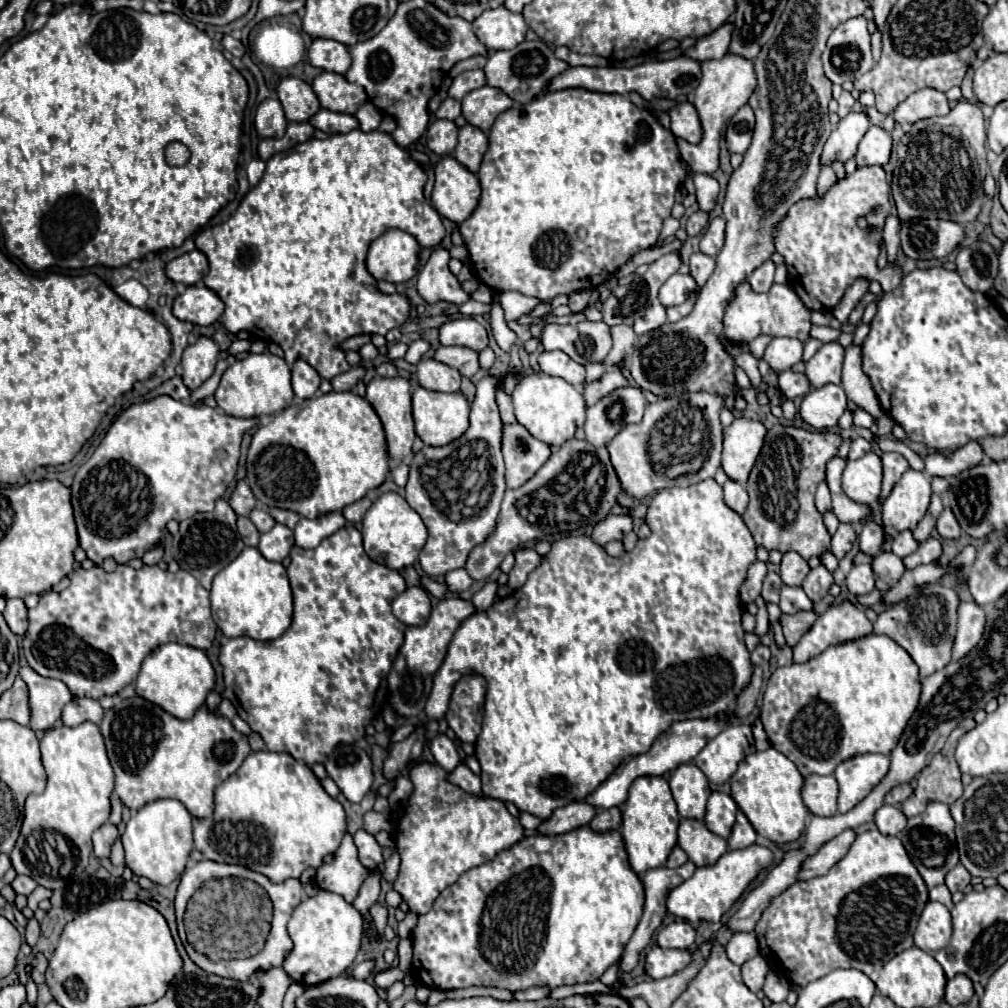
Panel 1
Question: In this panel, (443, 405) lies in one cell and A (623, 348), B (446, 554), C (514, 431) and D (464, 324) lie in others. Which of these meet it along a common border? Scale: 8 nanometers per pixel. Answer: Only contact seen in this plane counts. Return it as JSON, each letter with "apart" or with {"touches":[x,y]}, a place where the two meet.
{"A":"apart","B":{"touches":[456,438]},"C":"apart","D":"apart"}

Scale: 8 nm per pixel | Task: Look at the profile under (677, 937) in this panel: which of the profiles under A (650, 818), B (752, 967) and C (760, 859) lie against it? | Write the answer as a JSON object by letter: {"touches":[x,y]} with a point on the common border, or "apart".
{"A":"apart","B":"apart","C":{"touches":[686,920]}}

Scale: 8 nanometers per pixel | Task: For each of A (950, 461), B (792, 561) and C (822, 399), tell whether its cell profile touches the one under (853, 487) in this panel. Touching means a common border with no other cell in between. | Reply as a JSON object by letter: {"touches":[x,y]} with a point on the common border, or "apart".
{"A":"apart","B":"apart","C":"apart"}

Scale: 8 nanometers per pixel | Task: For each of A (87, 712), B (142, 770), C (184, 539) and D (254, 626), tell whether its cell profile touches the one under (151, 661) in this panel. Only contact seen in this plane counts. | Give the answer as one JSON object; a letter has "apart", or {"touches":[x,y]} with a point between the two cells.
{"A":"apart","B":{"touches":[167,710]},"C":"apart","D":"apart"}

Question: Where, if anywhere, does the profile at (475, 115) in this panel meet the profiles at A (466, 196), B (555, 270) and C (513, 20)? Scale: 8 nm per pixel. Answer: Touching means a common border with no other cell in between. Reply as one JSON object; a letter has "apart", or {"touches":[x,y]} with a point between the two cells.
{"A":"apart","B":{"touches":[497,117]},"C":"apart"}

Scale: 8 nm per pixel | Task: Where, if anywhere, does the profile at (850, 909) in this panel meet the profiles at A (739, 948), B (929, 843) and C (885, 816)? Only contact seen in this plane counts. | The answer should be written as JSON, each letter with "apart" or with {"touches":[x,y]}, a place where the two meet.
{"A":{"touches":[757,942]},"B":{"touches":[913,862]},"C":{"touches":[882,832]}}

